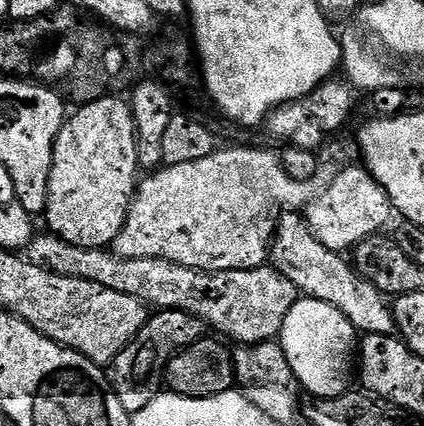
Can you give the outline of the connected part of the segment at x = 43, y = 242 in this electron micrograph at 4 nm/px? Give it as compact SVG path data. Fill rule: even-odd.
M36 234L26 249L26 259L34 266L45 268L46 271L59 276L78 278L86 282L98 282L115 292L125 292L138 298L145 306L151 306L156 310L189 312L190 315L204 321L209 329L217 328L221 332L217 332L221 337L227 338L229 341L237 340L235 343L240 346L267 344L275 341L286 322L286 314L290 314L290 310L296 305L298 299L294 282L290 282L290 278L286 278L271 266L238 270L237 272L201 272L169 260L155 260L154 258L125 260L123 256L117 256L115 251L74 246L67 244L61 236L51 234L45 234L45 236Z

